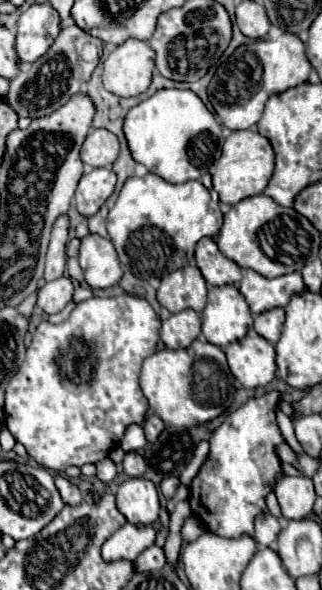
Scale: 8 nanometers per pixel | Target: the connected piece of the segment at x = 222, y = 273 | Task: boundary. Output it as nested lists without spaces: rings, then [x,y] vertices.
[[[210,237],[198,241],[196,265],[208,285],[232,285],[242,279],[242,269],[232,259],[226,259]]]

